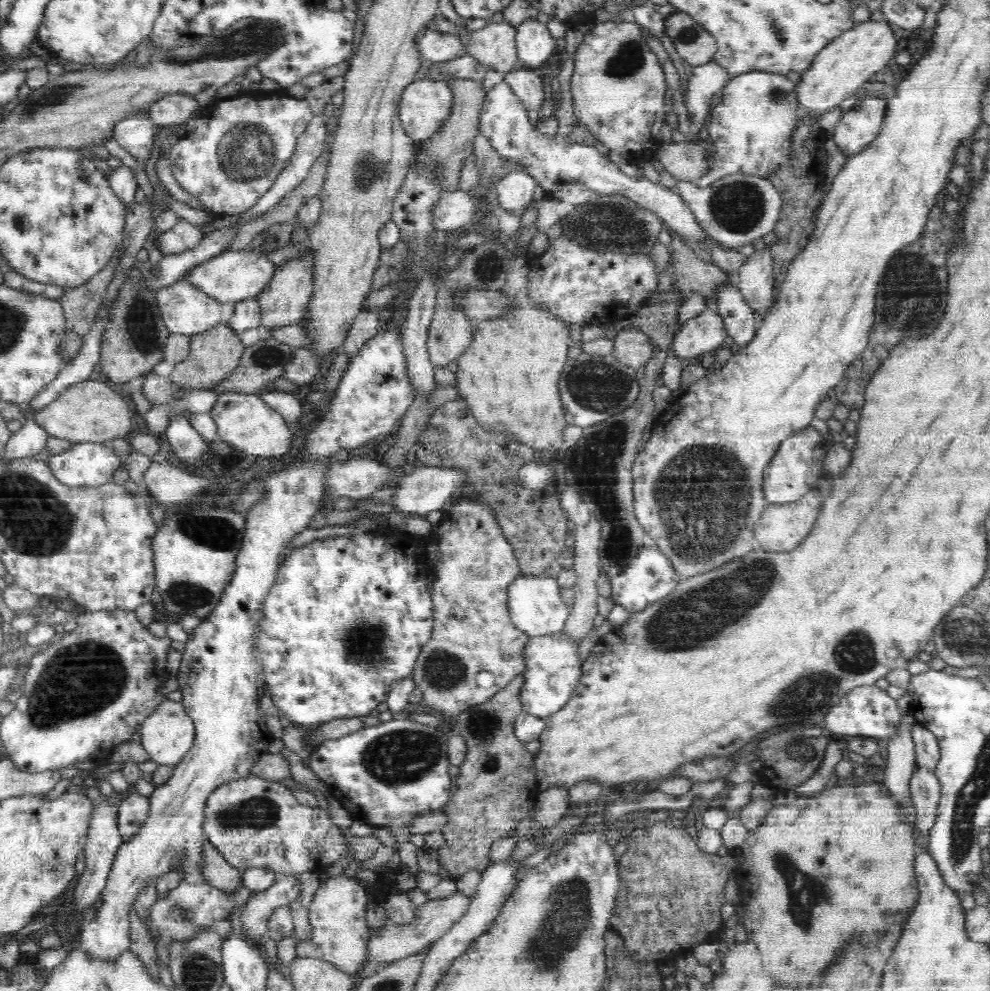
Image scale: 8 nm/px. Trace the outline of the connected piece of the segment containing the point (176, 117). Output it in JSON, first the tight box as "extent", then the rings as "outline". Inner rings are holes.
{"extent":[149,94,204,128],"outline":[[[168,94],[163,100],[152,100],[149,116],[155,124],[168,128],[172,125],[179,125],[194,118],[204,107],[204,104],[186,94]]]}

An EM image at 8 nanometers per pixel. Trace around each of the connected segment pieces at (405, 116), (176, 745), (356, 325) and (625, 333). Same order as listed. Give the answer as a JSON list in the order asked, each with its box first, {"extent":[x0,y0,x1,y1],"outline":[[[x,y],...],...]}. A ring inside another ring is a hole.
[{"extent":[399,78,454,142],"outline":[[[431,78],[418,80],[409,85],[399,102],[399,120],[407,135],[415,142],[423,142],[440,132],[443,124],[451,116],[454,102],[452,90],[446,82],[434,81]]]},{"extent":[140,700,196,766],"outline":[[[164,700],[164,703],[160,704],[156,711],[144,720],[144,724],[140,728],[141,745],[158,765],[176,766],[194,744],[196,734],[194,721],[188,716],[181,702]]]},{"extent":[342,309,381,358],"outline":[[[362,309],[355,316],[348,337],[344,341],[342,351],[346,352],[348,358],[354,358],[370,342],[370,338],[379,334],[379,328],[381,328],[381,324],[378,321],[378,314]]]},{"extent":[613,330,653,368],"outline":[[[622,330],[613,338],[613,358],[632,368],[640,368],[653,355],[653,344],[638,330]]]}]

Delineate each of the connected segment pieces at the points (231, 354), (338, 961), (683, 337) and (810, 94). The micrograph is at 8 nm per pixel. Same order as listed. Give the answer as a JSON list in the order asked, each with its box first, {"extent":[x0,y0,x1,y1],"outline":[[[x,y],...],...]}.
[{"extent":[169,324,246,389],"outline":[[[219,324],[212,331],[200,336],[192,335],[190,338],[190,350],[183,361],[174,365],[169,374],[169,380],[177,388],[189,389],[212,389],[216,384],[221,384],[234,372],[238,366],[242,353],[246,348],[240,341],[240,334],[234,333],[227,324]]]},{"extent":[296,868,394,974],"outline":[[[385,868],[376,873],[377,879],[373,882],[372,888],[362,886],[362,882],[360,882],[360,879],[356,879],[356,876],[346,877],[345,875],[326,878],[319,884],[309,904],[309,926],[311,926],[311,932],[308,934],[308,939],[297,939],[296,952],[298,957],[322,959],[331,962],[339,970],[351,974],[355,974],[364,966],[364,962],[368,960],[368,942],[370,942],[371,932],[368,920],[366,920],[368,898],[377,896],[378,900],[380,900],[381,894],[394,890],[394,884],[390,882],[390,869]]]},{"extent":[670,312,729,359],"outline":[[[700,312],[681,326],[670,352],[678,359],[694,359],[718,348],[729,336],[723,318],[714,312]]]},{"extent":[795,20,898,118],"outline":[[[868,20],[854,24],[851,29],[840,33],[816,56],[813,66],[802,74],[802,80],[795,88],[796,100],[799,101],[802,112],[812,118],[824,115],[837,106],[846,107],[864,83],[894,57],[894,52],[897,52],[896,44],[898,37],[888,22]]]}]

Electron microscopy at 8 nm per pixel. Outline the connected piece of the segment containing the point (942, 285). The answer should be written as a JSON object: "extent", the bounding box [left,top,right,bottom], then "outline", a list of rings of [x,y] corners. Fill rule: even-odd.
{"extent":[833,209,963,411],"outline":[[[934,209],[921,237],[916,242],[901,248],[890,260],[877,290],[878,302],[876,302],[874,312],[876,318],[874,318],[872,330],[868,334],[868,346],[850,364],[844,378],[833,388],[834,396],[840,402],[839,404],[844,404],[850,411],[861,411],[868,382],[872,380],[872,376],[876,374],[884,360],[888,358],[892,348],[902,338],[922,338],[936,330],[936,326],[942,320],[942,314],[946,310],[946,300],[948,300],[946,276],[944,276],[944,256],[948,256],[948,252],[951,252],[951,249],[956,247],[961,239],[963,239],[962,227],[950,219],[948,213]],[[902,268],[906,268],[904,274],[900,272]]]}

